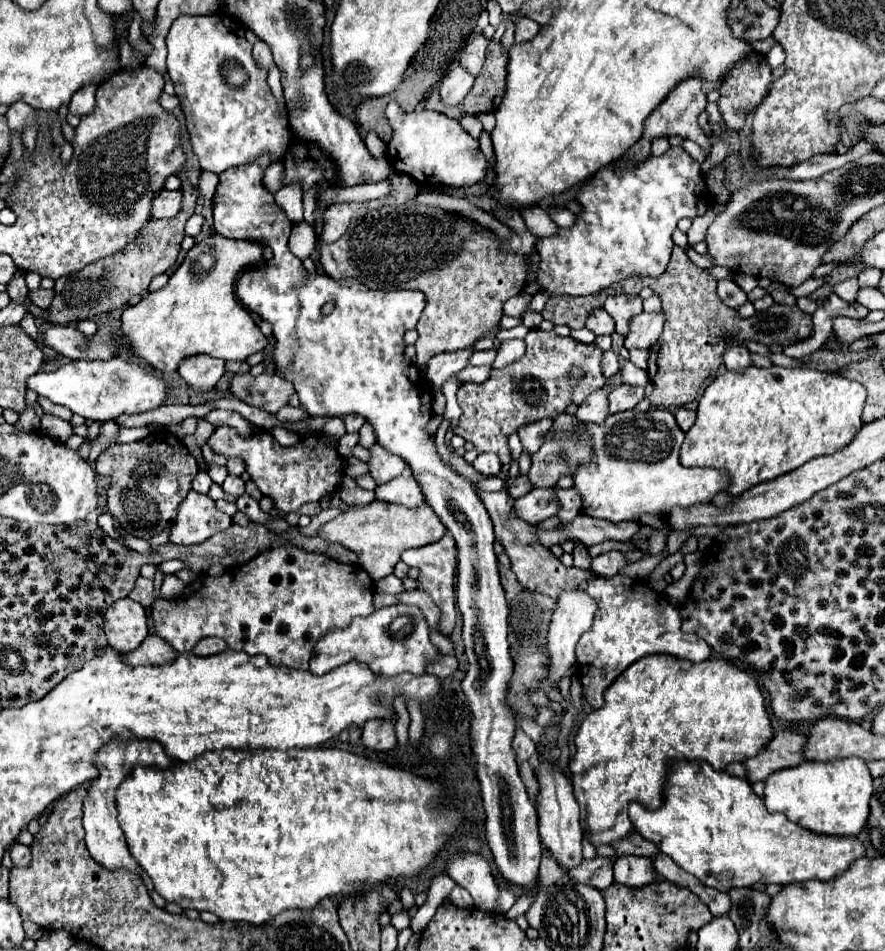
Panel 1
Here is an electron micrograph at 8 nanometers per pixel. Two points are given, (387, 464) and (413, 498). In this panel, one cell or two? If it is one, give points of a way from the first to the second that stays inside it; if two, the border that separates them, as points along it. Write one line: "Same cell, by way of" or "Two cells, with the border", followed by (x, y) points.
Two cells, with the border (378, 485), (386, 484), (387, 482), (390, 482), (391, 480), (397, 478), (397, 476), (404, 475), (407, 471)

